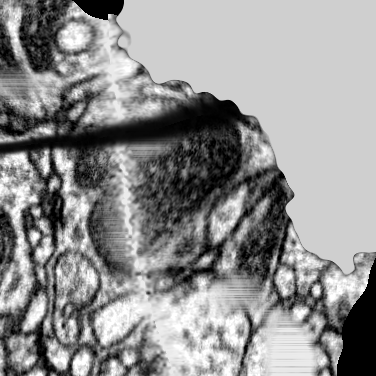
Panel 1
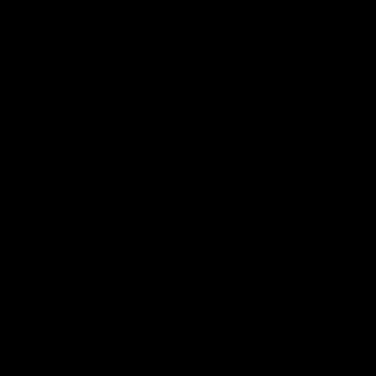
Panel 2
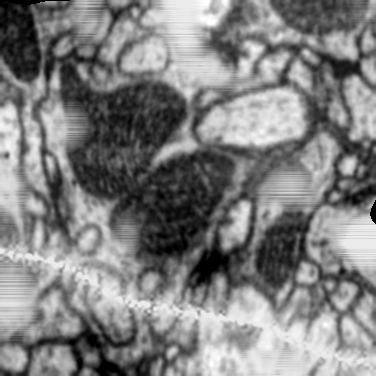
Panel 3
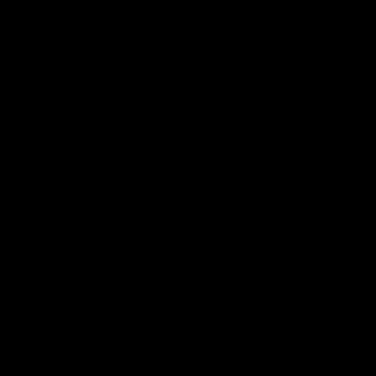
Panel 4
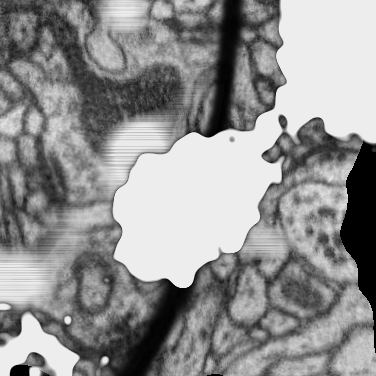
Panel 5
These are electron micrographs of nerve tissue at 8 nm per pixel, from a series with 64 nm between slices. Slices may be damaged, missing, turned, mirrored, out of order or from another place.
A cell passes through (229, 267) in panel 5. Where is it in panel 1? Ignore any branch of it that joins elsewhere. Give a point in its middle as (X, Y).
(284, 279)

